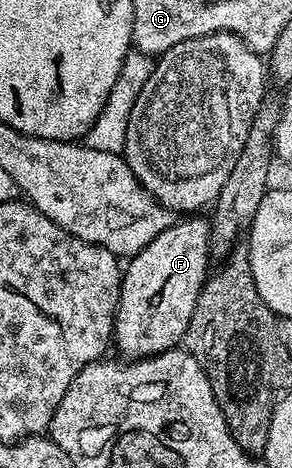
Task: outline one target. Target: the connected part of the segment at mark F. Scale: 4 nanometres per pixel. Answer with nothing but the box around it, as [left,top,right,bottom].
[113,216,211,358]

